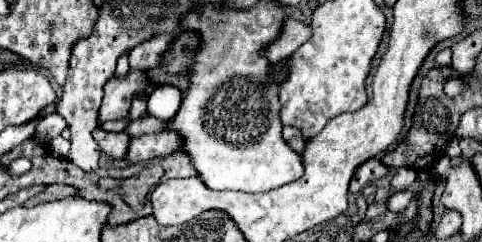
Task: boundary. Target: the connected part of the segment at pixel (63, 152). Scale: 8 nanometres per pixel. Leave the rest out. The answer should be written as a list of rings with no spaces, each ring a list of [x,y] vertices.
[[[61,135],[55,137],[51,143],[49,143],[49,151],[53,151],[53,155],[57,155],[59,159],[65,159],[69,155],[69,141],[63,139]]]

